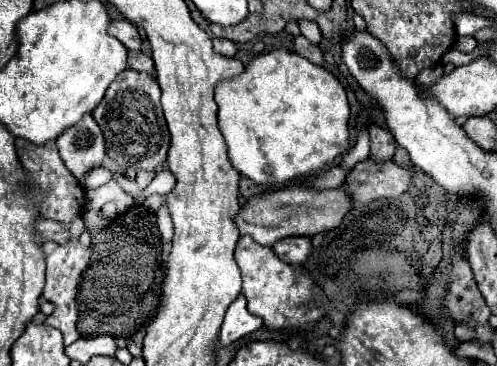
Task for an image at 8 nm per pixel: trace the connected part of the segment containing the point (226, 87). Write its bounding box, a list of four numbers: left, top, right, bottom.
[216,48,350,184]

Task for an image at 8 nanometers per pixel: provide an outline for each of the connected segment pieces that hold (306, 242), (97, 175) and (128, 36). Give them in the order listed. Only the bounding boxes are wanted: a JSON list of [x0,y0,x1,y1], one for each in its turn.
[[272,236,312,264],[86,168,114,188],[110,20,142,52]]

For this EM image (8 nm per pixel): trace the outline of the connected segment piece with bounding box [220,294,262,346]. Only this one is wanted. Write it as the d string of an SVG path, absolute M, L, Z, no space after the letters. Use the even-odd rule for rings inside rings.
M240 294L226 310L226 316L224 316L224 322L222 322L222 332L220 332L220 344L228 346L234 340L258 330L260 326L262 326L262 318L252 316L246 310L244 296Z

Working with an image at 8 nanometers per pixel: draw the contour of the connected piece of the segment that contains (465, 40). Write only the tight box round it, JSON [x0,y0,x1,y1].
[454,36,478,52]

